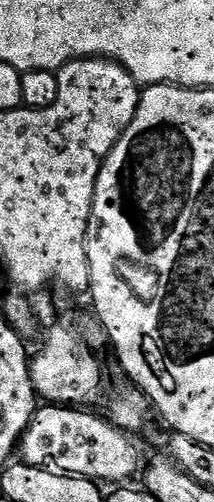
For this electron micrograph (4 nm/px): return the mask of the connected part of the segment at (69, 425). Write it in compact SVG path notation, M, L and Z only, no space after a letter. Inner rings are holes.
M44 404L37 409L35 416L32 418L31 424L24 429L24 437L20 439L20 444L18 447L19 457L26 464L30 464L31 466L37 466L38 468L42 468L43 470L49 470L50 472L54 472L55 474L69 474L70 476L74 476L75 478L90 478L95 480L97 483L105 484L104 482L116 482L112 484L124 484L127 478L132 478L141 473L145 469L146 461L144 462L144 450L139 446L138 443L135 442L133 435L126 430L120 430L115 426L111 420L107 417L101 416L99 418L96 414L88 414L87 409L84 408L73 408L71 406L53 406L51 404Z

